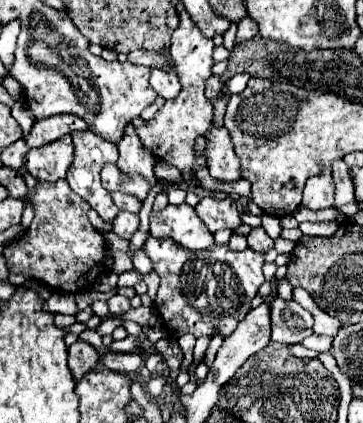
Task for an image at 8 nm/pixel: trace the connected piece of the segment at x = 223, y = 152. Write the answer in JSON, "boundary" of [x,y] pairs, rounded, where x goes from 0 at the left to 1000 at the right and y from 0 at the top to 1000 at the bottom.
{"boundary":[[[587,303],[576,317],[565,317],[576,331],[570,369],[576,388],[570,402],[581,421],[603,430],[647,430],[664,421],[664,392],[642,359],[642,340],[631,331],[631,312],[620,303]]]}

